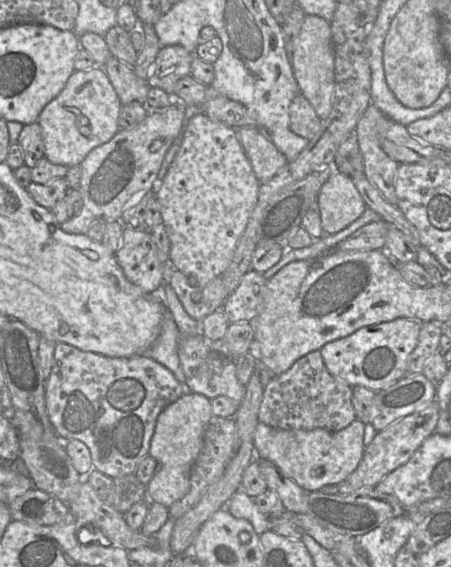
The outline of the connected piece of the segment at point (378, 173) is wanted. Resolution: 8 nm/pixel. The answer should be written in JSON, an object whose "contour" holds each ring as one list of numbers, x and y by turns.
{"contour":[[372,103,366,108,355,128,364,163,364,174,391,205,396,206,395,179,399,163,381,148,378,121,385,116]]}

